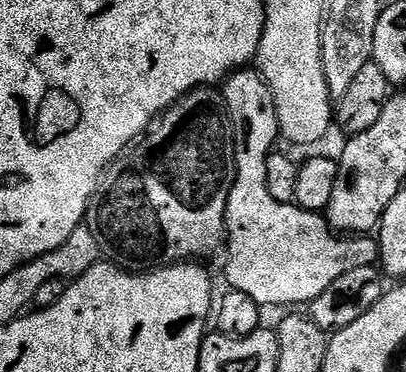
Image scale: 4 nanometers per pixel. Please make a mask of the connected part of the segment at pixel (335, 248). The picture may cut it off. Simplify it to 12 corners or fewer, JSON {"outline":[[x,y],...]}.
{"outline":[[256,68],[220,86],[233,132],[225,277],[308,306],[376,266],[369,235],[267,191],[281,128]]}

